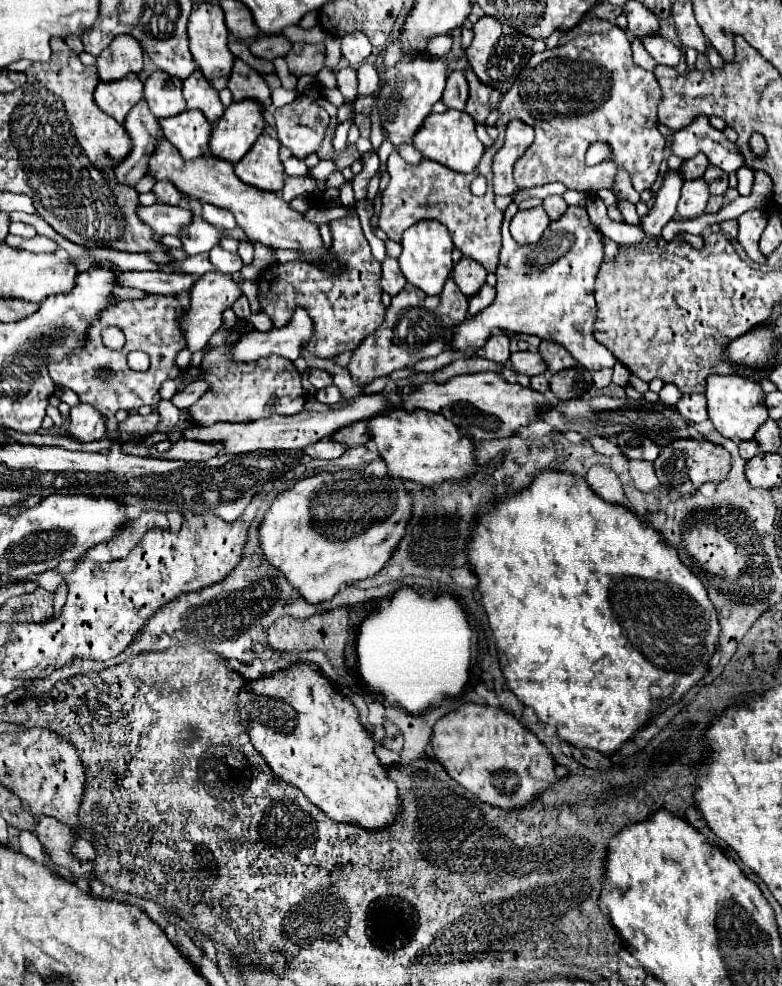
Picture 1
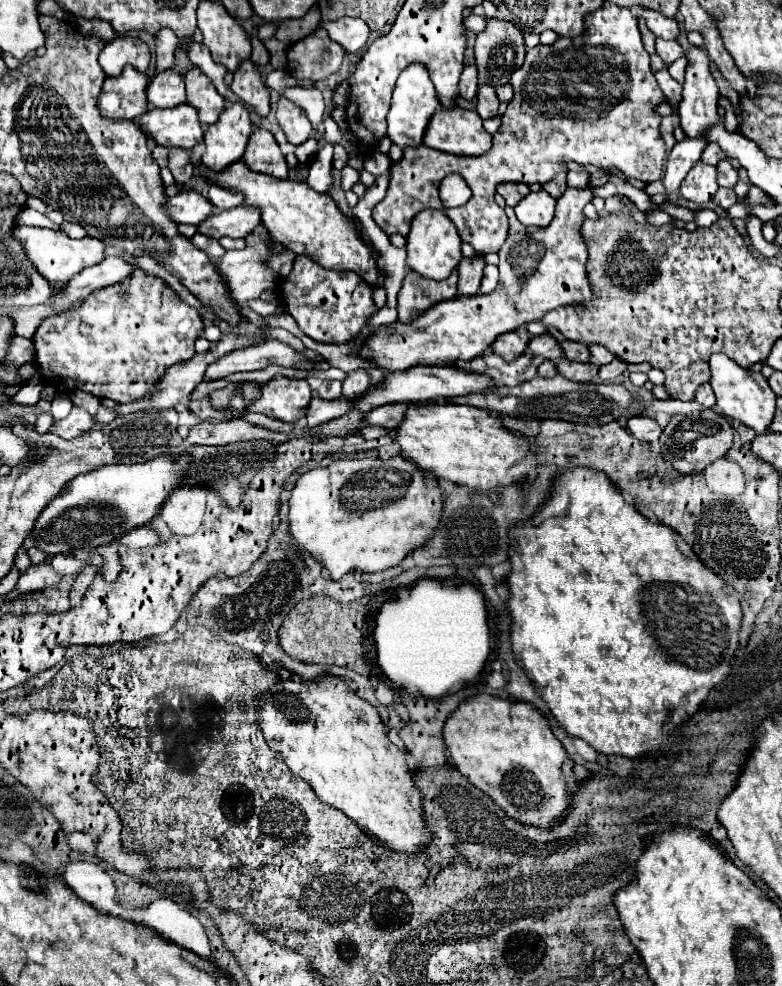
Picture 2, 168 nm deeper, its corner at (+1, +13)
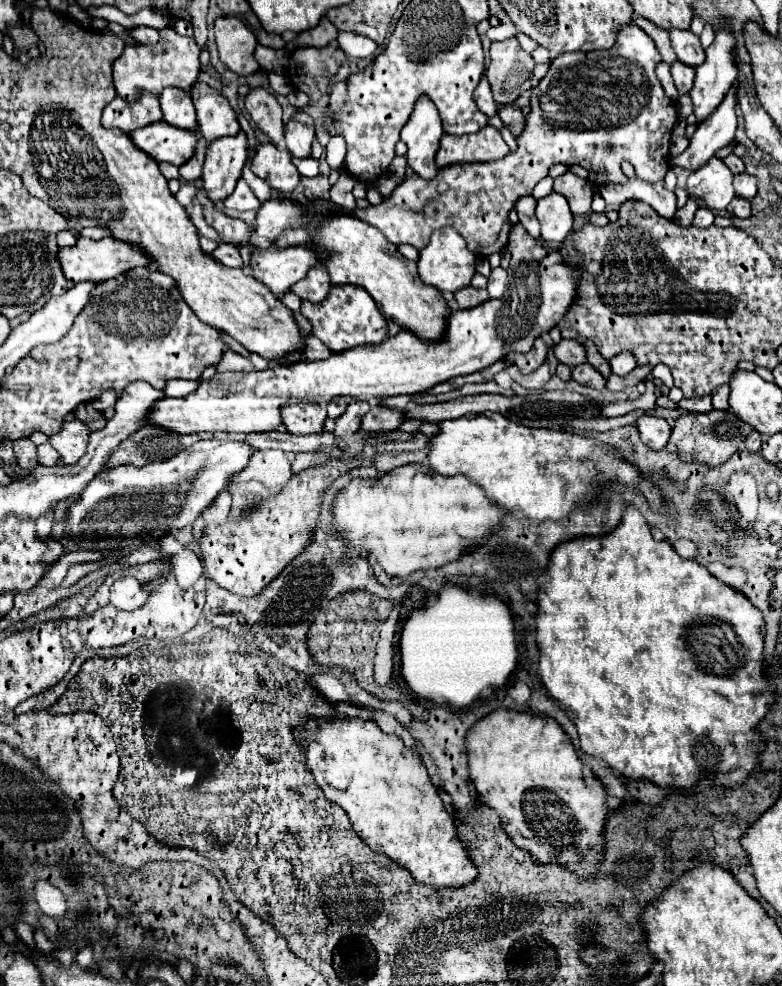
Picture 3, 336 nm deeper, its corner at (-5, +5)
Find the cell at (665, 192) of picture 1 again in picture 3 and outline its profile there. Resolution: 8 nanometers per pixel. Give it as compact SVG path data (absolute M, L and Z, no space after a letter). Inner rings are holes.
M736 84L728 90L728 96L724 96L720 108L708 116L708 120L702 120L694 136L690 138L690 146L680 156L672 156L669 165L682 166L688 170L702 168L716 150L728 146L736 132Z

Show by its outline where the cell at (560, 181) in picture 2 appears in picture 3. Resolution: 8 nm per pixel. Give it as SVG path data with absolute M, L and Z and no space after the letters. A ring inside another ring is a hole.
M566 172L558 178L554 178L554 190L558 194L564 194L568 204L570 204L570 210L574 214L588 214L590 212L590 204L592 204L592 186L588 180L572 174L572 172Z

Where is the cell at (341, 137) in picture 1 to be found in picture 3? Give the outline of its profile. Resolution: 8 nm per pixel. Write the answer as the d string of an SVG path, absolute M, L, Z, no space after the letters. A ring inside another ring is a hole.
M342 172L340 178L338 178L338 182L336 182L336 186L330 188L330 200L336 206L340 206L342 210L348 210L348 212L354 210L356 208L356 198L352 196L354 184L356 184L356 180L350 174Z

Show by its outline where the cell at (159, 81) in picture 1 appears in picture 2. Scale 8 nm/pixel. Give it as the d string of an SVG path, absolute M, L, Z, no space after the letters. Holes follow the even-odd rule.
M164 70L148 84L146 94L148 94L148 102L152 106L174 108L174 106L186 102L184 78L174 70Z

